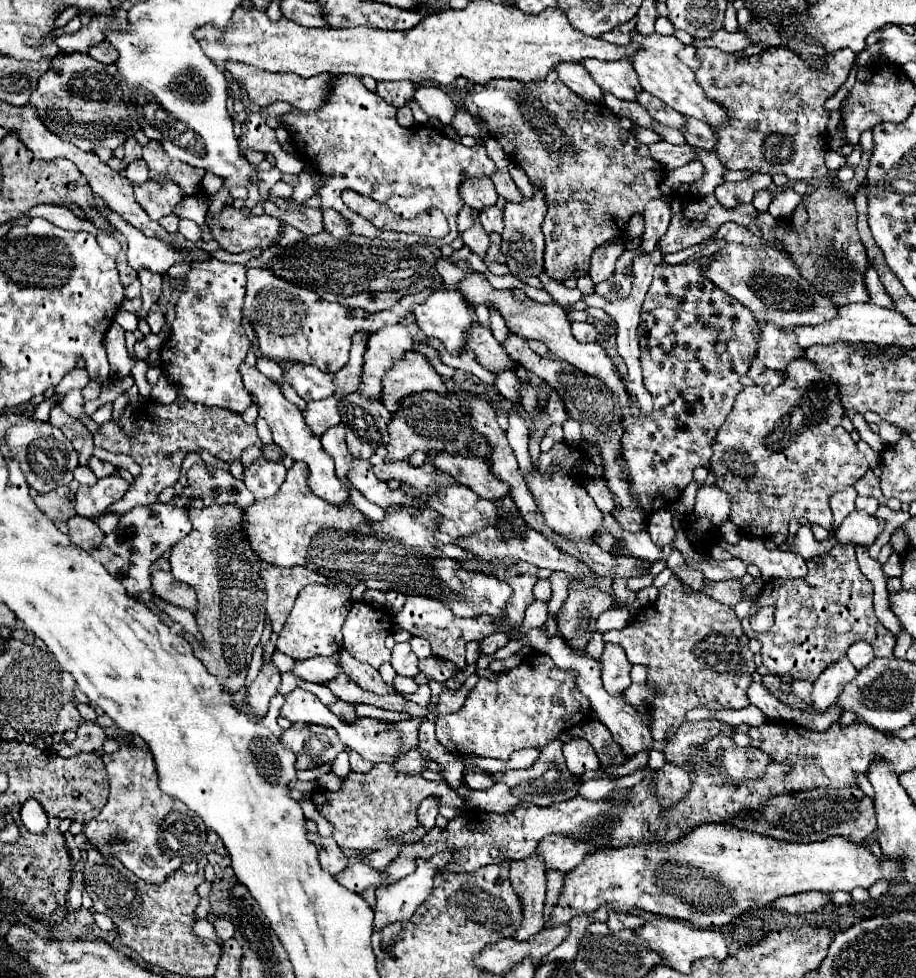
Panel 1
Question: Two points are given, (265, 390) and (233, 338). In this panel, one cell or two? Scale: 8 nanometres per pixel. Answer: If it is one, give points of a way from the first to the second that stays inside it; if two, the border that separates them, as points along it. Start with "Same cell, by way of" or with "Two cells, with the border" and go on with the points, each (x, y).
Two cells, with the border (245, 361), (239, 366), (240, 375), (242, 376), (242, 379), (244, 381), (244, 387), (246, 387), (246, 391), (249, 391), (252, 395), (254, 403)

